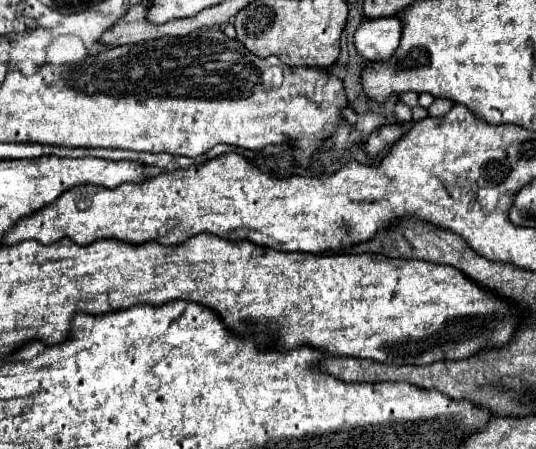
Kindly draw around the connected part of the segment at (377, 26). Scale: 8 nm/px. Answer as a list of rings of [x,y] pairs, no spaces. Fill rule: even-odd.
[[[396,17],[366,19],[354,31],[354,45],[364,59],[384,61],[396,51],[400,35],[402,23]]]

